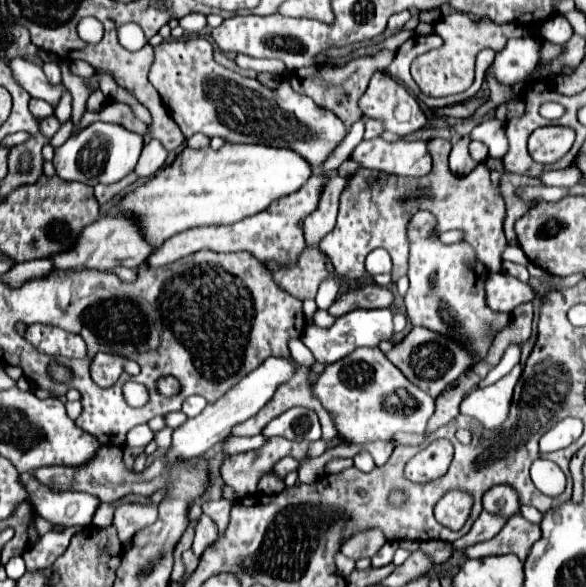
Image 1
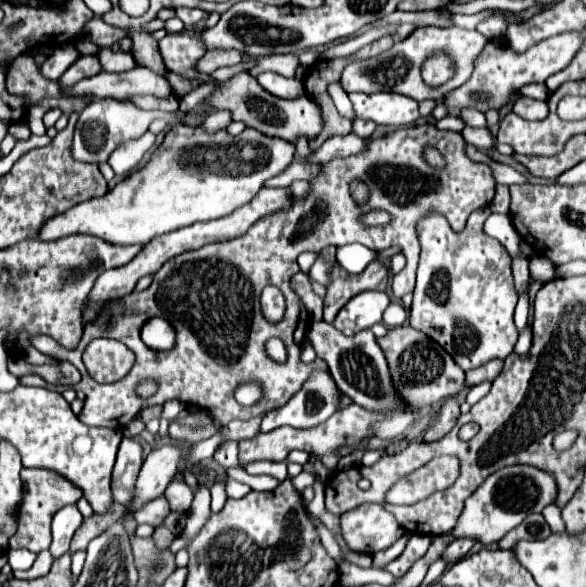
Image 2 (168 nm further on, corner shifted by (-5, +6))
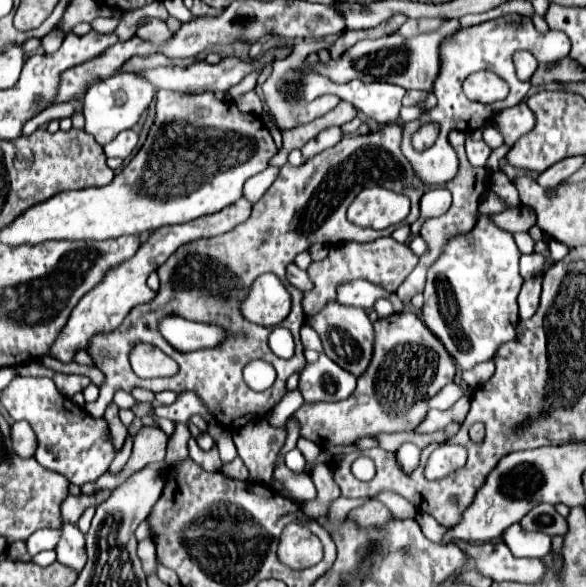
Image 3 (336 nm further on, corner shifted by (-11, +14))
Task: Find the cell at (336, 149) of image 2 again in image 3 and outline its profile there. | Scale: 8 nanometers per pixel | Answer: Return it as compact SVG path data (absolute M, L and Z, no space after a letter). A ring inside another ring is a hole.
M329 127L329 129L321 131L315 139L311 139L309 143L303 145L303 157L309 159L309 157L313 157L329 147L335 147L343 137L345 137L345 133L341 127Z

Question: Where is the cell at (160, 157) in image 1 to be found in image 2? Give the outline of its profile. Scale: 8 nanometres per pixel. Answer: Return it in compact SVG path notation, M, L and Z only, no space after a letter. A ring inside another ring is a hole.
M147 131L137 141L127 141L125 145L119 145L109 155L109 165L113 167L115 175L127 175L131 169L135 169L135 165L153 147L153 143L155 143L155 135L151 131Z

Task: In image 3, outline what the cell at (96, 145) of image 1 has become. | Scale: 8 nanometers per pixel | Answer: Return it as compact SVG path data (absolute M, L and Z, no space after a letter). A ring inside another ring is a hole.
M119 73L91 85L83 99L85 131L93 135L99 145L107 145L117 137L117 133L121 133L123 129L131 129L141 119L141 115L149 109L153 95L153 87L147 85L147 81L143 81L137 73Z

